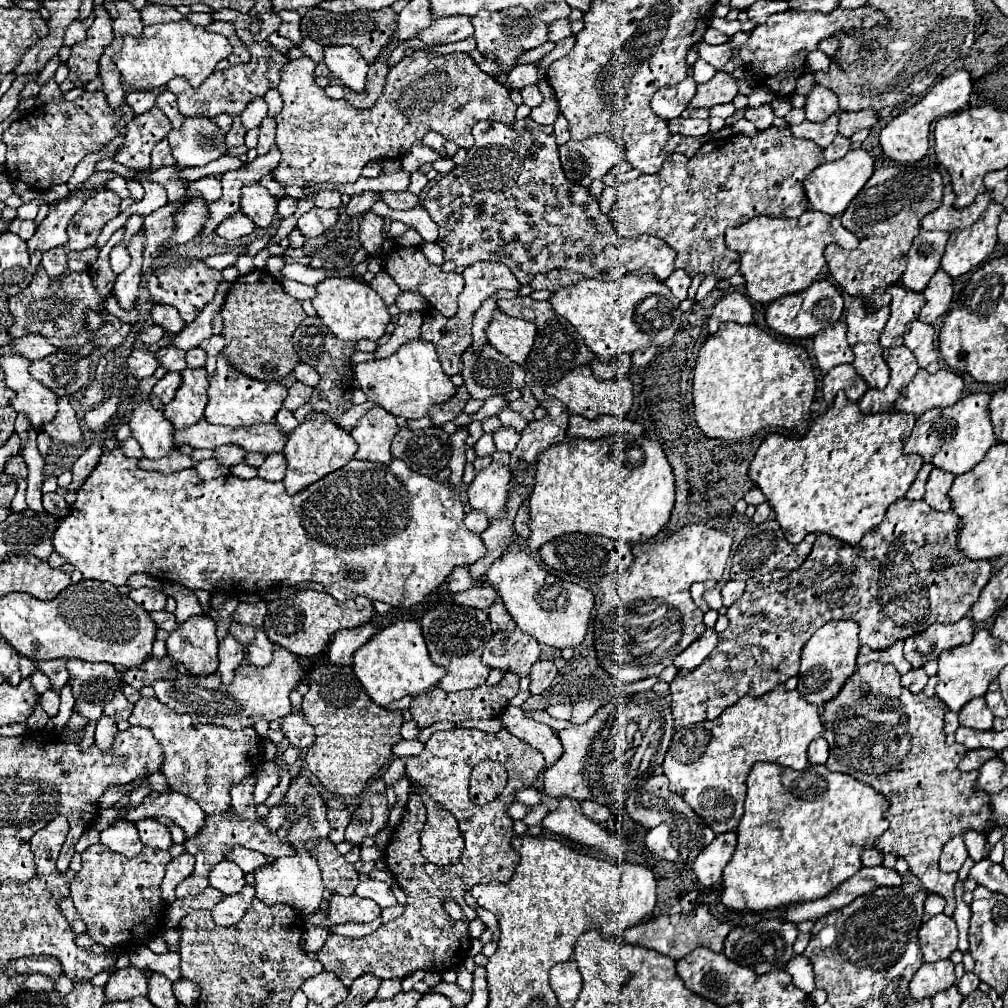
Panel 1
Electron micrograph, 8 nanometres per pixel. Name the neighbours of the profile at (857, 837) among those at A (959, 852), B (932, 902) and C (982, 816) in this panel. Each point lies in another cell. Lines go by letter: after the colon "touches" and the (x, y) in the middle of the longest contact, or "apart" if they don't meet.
A: apart
B: apart
C: touches (869, 786)

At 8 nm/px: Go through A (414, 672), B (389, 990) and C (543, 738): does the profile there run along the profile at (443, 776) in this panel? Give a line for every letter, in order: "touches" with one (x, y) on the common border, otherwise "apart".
A: apart
B: touches (393, 978)
C: touches (527, 744)

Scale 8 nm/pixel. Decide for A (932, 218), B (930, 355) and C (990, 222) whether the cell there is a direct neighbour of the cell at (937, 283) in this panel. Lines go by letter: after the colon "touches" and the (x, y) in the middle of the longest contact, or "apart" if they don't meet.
A: apart
B: touches (924, 322)
C: touches (946, 272)

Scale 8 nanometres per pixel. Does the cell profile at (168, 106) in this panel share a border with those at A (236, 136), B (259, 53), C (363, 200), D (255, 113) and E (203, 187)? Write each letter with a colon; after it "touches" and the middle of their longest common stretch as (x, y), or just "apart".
A: apart
B: touches (177, 101)
C: apart
D: apart
E: apart

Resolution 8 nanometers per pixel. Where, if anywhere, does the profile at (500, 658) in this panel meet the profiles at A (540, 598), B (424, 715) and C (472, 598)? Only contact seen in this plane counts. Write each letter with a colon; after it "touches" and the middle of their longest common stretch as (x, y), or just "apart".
A: touches (529, 634)
B: touches (515, 672)
C: apart

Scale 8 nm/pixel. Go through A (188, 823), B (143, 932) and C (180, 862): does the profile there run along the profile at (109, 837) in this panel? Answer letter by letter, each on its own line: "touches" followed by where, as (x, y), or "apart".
A: touches (130, 820)
B: touches (120, 852)
C: apart

